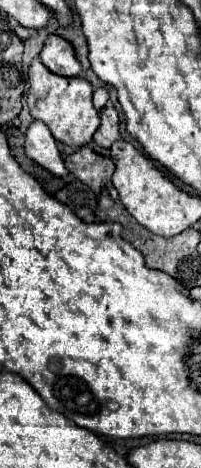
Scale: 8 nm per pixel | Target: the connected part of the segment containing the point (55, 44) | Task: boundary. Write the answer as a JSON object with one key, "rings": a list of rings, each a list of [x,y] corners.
{"rings":[[[47,36],[39,58],[51,72],[59,76],[79,76],[81,72],[81,64],[77,62],[71,44],[61,36]]]}

